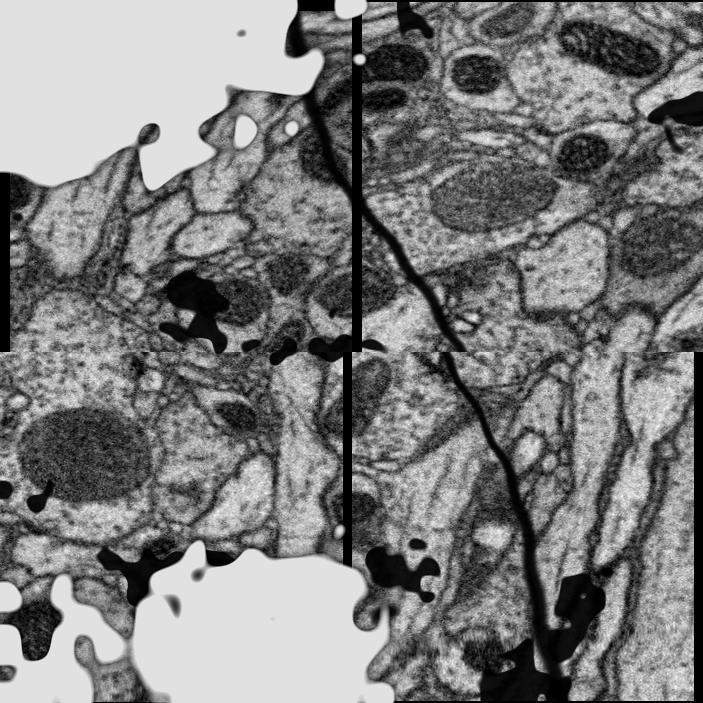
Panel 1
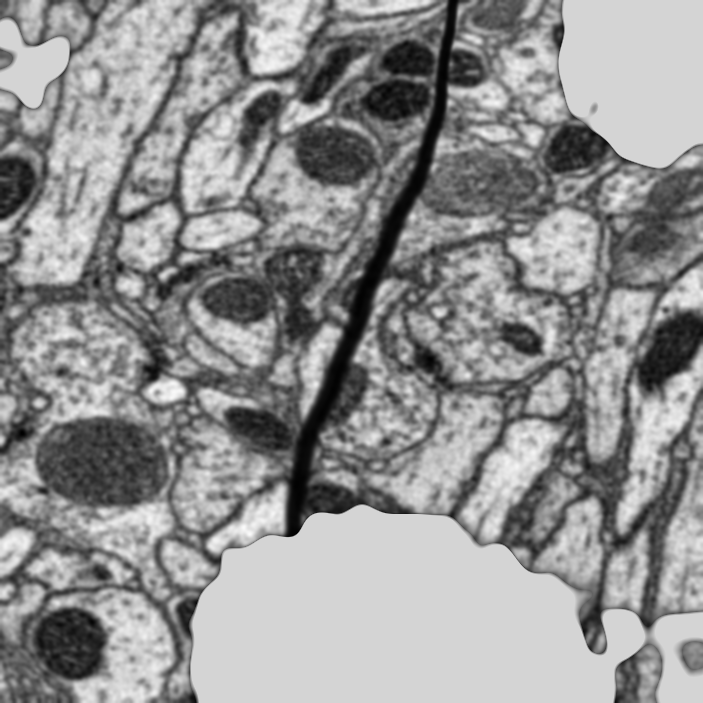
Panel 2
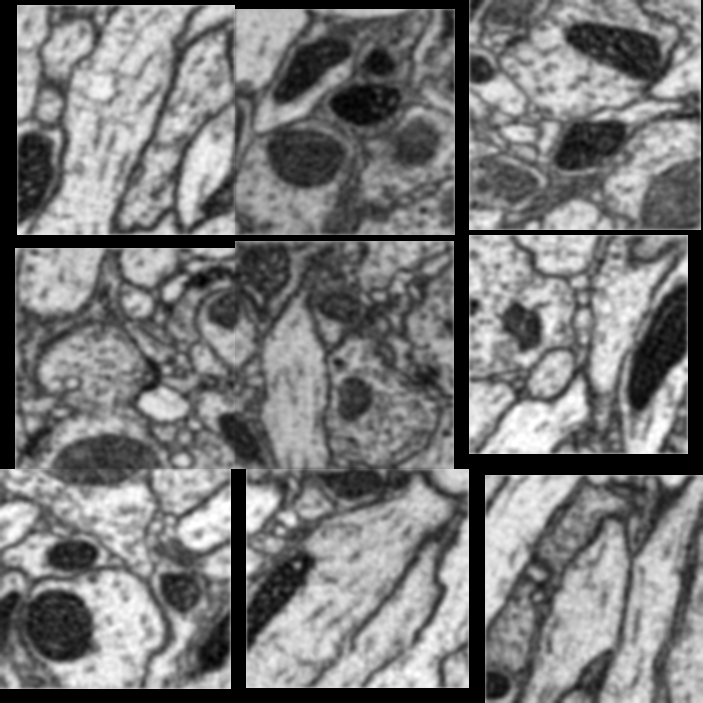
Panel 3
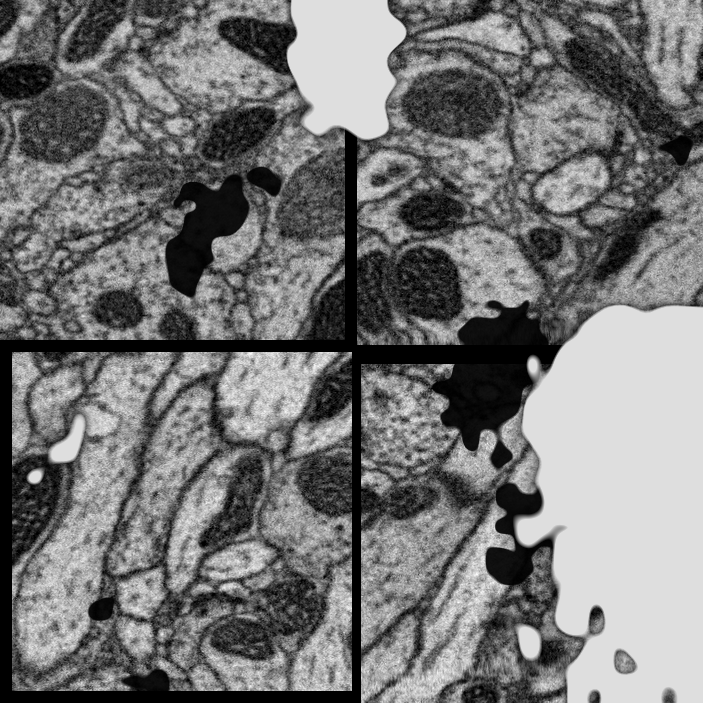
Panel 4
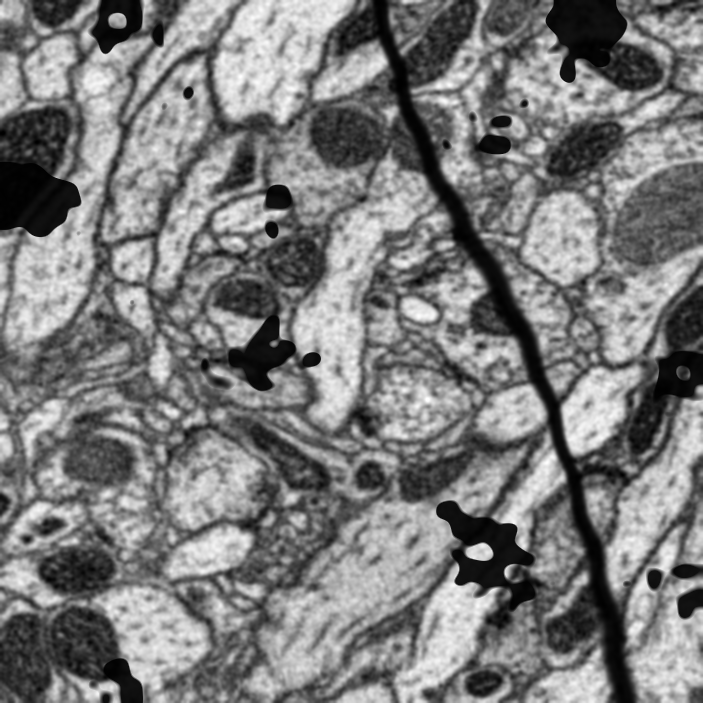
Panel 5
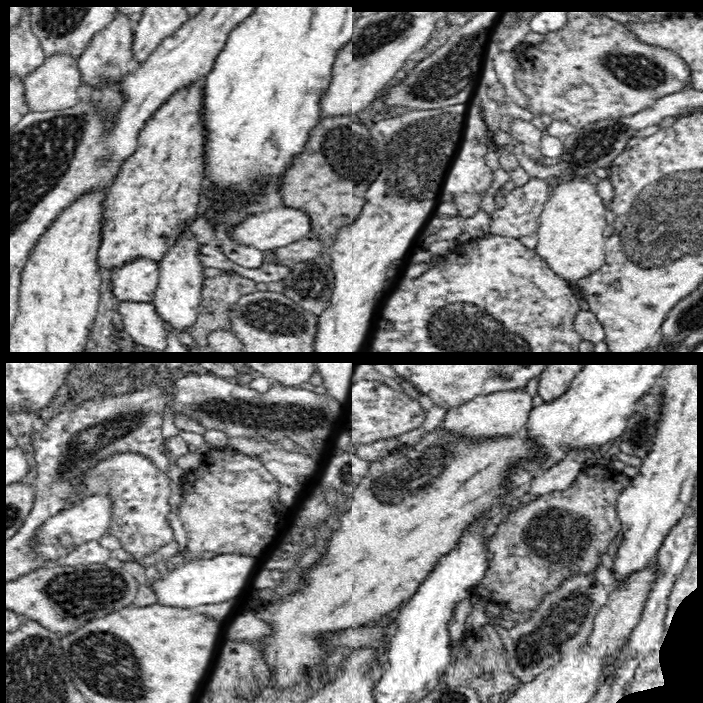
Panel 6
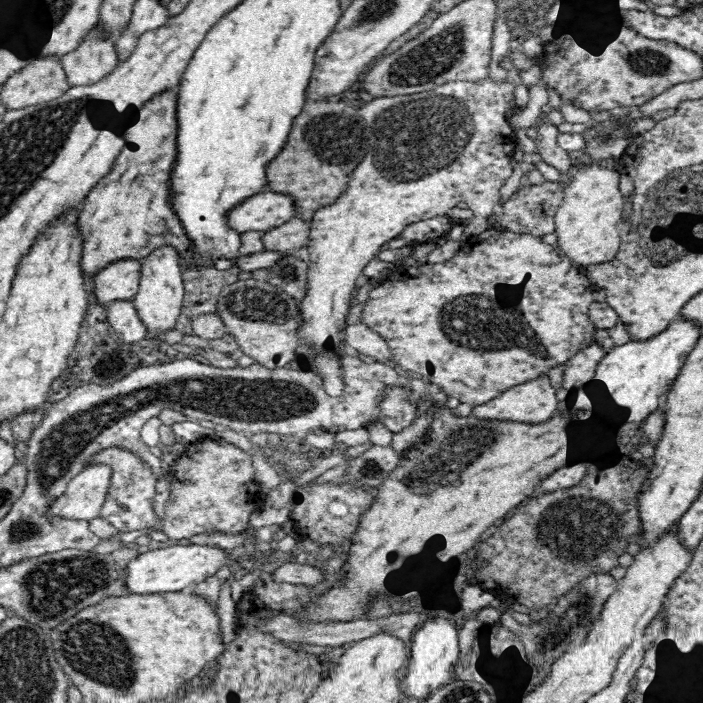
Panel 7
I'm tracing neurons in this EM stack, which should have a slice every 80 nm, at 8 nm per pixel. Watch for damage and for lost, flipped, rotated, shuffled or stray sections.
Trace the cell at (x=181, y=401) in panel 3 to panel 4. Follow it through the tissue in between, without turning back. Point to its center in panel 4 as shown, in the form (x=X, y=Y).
(x=496, y=30)

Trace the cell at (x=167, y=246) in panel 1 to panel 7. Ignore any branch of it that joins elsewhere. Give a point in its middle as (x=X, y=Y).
(x=120, y=280)

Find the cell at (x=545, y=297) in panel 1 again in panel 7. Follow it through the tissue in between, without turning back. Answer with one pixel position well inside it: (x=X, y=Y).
(x=586, y=231)

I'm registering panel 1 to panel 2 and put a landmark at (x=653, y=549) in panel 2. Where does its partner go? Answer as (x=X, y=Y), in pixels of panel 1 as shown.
(x=642, y=555)

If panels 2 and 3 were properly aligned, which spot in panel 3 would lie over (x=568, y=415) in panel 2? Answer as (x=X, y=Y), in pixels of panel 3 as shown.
(x=566, y=403)

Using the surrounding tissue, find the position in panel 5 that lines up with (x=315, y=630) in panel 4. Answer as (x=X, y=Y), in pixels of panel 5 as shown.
(x=317, y=286)

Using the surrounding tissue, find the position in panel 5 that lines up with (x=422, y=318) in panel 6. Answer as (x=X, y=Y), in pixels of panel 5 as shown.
(x=464, y=304)

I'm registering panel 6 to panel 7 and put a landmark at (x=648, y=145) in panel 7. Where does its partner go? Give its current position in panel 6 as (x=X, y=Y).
(x=638, y=153)

